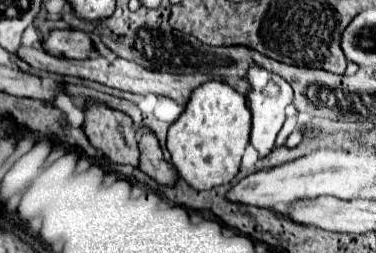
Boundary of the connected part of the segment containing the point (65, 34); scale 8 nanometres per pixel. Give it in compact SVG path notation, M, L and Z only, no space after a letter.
M64 29L64 31L50 31L44 39L44 51L52 53L54 57L66 59L86 59L94 55L94 47L90 45L90 37L82 31Z

